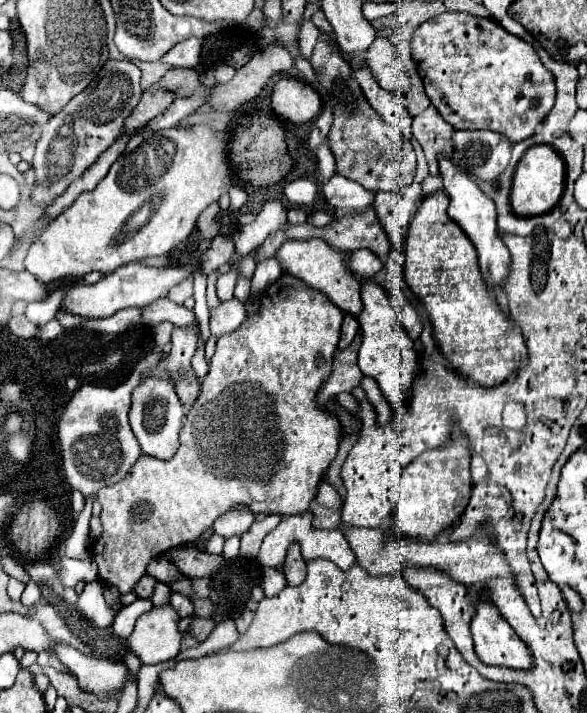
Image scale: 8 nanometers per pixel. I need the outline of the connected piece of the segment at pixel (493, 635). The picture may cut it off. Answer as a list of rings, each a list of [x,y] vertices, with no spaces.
[[[486,592],[478,594],[476,614],[472,616],[470,632],[472,632],[472,638],[474,638],[474,650],[484,664],[506,666],[506,668],[530,668],[532,666],[530,650],[526,650],[526,644],[518,638],[518,634],[512,630],[512,626],[502,618],[502,614],[492,604],[492,600]]]

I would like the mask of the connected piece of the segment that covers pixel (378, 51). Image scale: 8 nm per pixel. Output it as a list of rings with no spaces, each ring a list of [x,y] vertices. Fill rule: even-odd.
[[[376,38],[366,54],[344,54],[339,46],[338,50],[347,62],[350,62],[352,58],[366,60],[370,70],[374,70],[374,76],[378,78],[380,86],[386,88],[388,92],[404,94],[410,88],[408,72],[402,68],[398,54],[394,52],[392,44],[386,42],[386,38]]]

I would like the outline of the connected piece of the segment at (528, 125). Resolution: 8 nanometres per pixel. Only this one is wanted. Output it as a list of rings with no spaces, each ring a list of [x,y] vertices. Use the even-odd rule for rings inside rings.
[[[440,14],[438,18],[418,26],[418,30],[412,34],[410,48],[432,106],[456,130],[492,130],[506,136],[510,142],[526,140],[534,134],[536,126],[554,104],[554,78],[542,66],[534,48],[522,38],[506,32],[490,18],[470,14]]]

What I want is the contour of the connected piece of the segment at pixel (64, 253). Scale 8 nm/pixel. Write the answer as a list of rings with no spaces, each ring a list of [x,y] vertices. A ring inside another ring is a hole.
[[[190,126],[190,128],[170,128],[160,132],[144,132],[142,136],[134,136],[126,150],[116,158],[110,166],[106,178],[92,190],[82,192],[80,198],[58,218],[54,218],[36,242],[30,246],[26,256],[26,270],[34,274],[38,280],[50,282],[64,282],[64,280],[78,280],[90,272],[100,272],[102,276],[112,274],[116,268],[138,262],[152,256],[166,256],[170,254],[180,242],[184,242],[190,232],[194,218],[216,200],[224,188],[232,186],[232,170],[226,160],[226,138],[230,134],[214,132],[208,126]],[[144,204],[152,204],[152,214],[148,222],[136,230],[132,236],[124,236],[124,224],[130,220],[134,212],[138,212]]]

